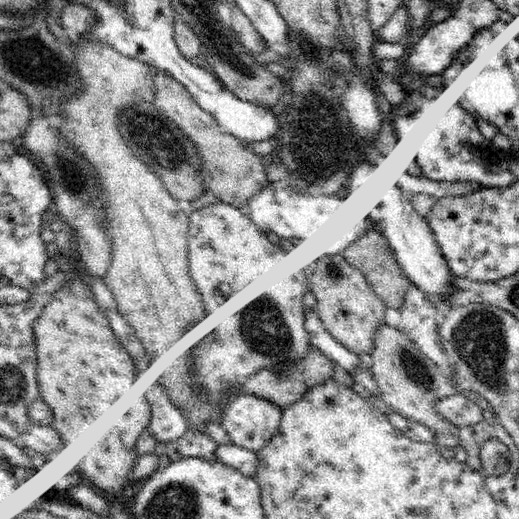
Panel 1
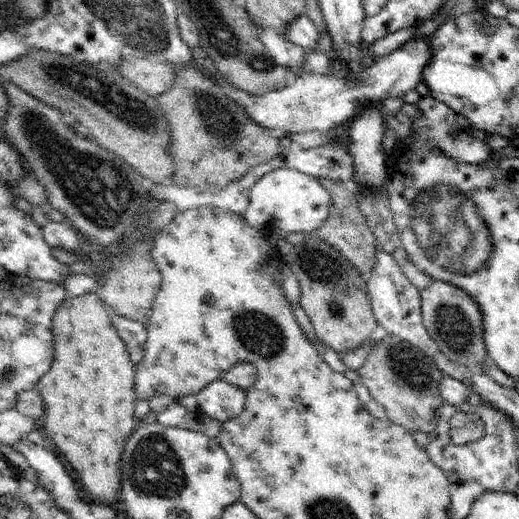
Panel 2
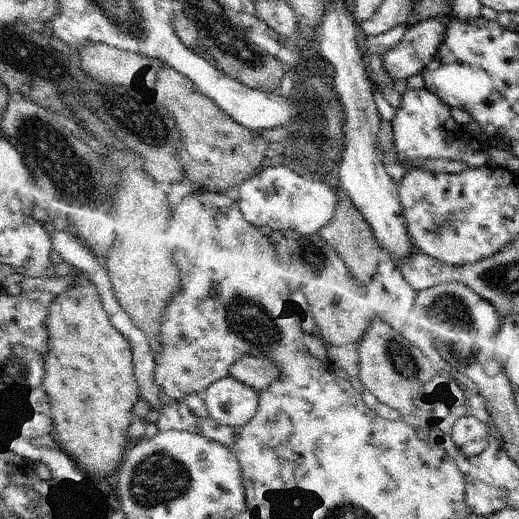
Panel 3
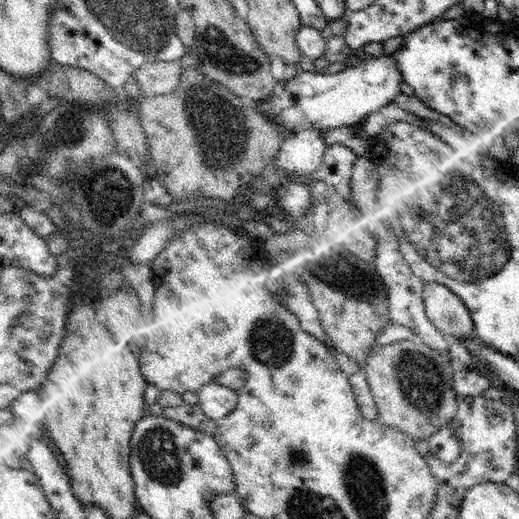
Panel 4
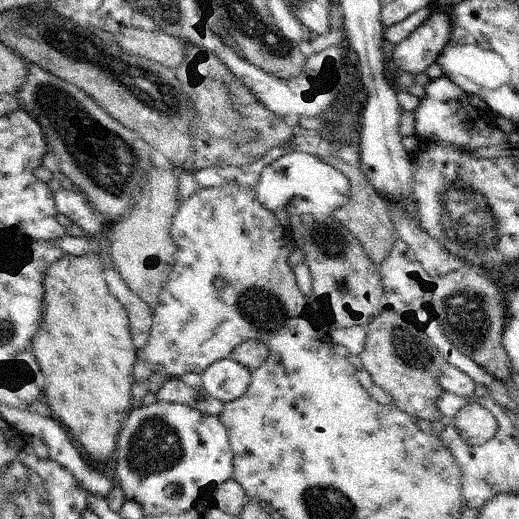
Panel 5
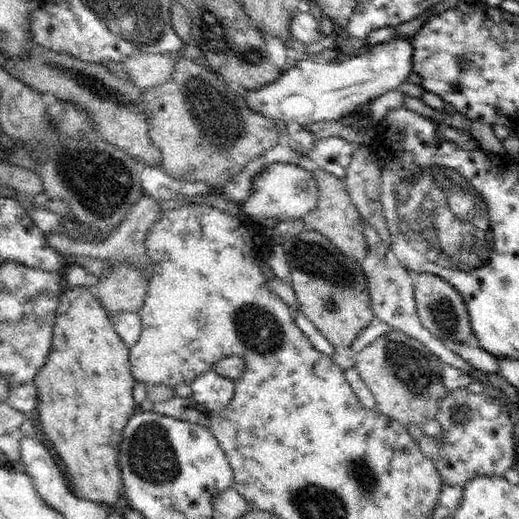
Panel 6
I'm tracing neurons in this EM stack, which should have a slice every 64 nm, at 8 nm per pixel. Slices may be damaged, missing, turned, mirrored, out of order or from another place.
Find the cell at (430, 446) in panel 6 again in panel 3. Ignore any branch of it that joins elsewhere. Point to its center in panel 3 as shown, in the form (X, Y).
(494, 482)

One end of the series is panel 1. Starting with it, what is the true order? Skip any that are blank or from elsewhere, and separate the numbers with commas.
1, 3, 5, 2, 6, 4

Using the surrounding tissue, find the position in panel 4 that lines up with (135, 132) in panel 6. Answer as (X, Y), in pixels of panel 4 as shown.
(138, 141)

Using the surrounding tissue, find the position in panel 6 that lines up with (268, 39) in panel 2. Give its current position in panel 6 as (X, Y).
(261, 29)

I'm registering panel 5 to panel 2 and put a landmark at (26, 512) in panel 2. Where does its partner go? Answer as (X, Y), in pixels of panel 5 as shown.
(31, 489)

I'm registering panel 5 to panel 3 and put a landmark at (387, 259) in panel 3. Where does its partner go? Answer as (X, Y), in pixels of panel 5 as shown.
(405, 245)

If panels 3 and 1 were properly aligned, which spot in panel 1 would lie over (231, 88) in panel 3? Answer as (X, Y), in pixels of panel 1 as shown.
(231, 101)

